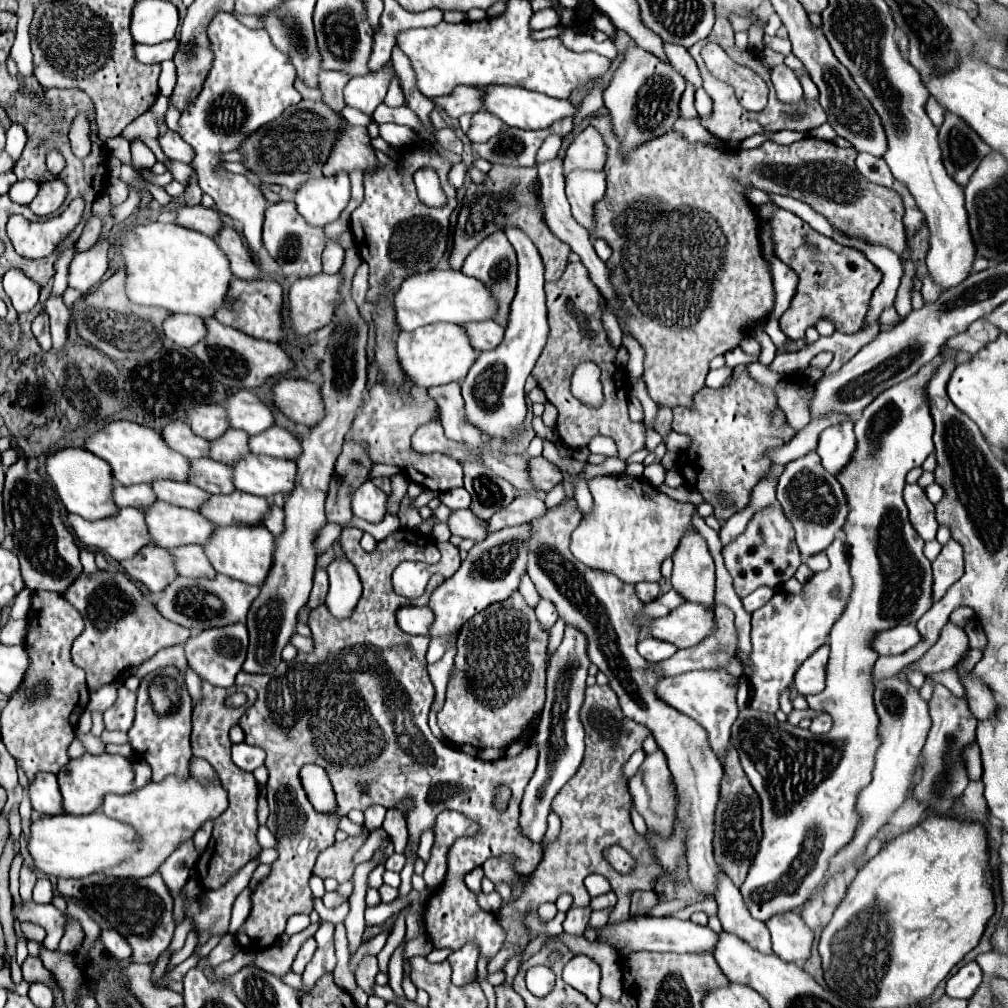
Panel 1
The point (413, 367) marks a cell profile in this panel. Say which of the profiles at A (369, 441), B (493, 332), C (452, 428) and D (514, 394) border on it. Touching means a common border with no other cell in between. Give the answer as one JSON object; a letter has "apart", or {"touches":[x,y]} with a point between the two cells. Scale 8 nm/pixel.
{"A":{"touches":[415,385]},"B":{"touches":[469,340]},"C":{"touches":[444,384]},"D":{"touches":[470,367]}}

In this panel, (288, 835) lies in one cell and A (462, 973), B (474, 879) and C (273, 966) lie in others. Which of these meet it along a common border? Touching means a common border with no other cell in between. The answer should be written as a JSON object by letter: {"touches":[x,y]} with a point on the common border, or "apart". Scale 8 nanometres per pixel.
{"A":{"touches":[474,944]},"B":{"touches":[465,882]},"C":{"touches":[267,947]}}

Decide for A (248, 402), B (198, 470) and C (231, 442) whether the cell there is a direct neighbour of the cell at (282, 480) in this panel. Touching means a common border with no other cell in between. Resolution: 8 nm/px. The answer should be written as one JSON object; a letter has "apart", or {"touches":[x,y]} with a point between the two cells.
{"A":"apart","B":{"touches":[231,477]},"C":{"touches":[240,455]}}

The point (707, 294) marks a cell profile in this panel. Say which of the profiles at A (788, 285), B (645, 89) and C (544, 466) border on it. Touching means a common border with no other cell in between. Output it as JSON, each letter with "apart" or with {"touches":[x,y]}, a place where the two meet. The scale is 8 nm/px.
{"A":{"touches":[767,269]},"B":{"touches":[636,145]},"C":"apart"}

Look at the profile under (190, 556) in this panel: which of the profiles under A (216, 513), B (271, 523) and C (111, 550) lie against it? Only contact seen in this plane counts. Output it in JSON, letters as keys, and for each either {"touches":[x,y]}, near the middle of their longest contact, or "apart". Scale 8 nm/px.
{"A":"apart","B":"apart","C":"apart"}

